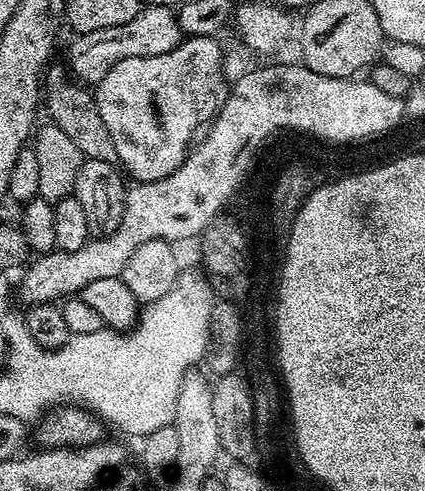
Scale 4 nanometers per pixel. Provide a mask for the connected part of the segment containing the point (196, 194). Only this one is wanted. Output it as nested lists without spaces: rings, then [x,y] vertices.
[[[304,64],[296,65],[261,66],[258,70],[247,71],[234,86],[232,83],[225,95],[225,103],[221,105],[220,112],[213,119],[213,125],[204,138],[190,150],[185,157],[185,163],[175,168],[175,172],[171,172],[171,176],[163,180],[137,182],[126,189],[123,216],[115,232],[90,237],[89,242],[75,252],[56,249],[52,254],[42,254],[36,259],[37,263],[34,261],[24,271],[26,274],[21,278],[21,298],[25,304],[56,303],[58,300],[80,295],[81,290],[87,288],[87,284],[92,284],[94,280],[120,278],[135,248],[139,248],[139,244],[147,244],[147,240],[163,240],[180,244],[188,238],[196,239],[209,215],[213,214],[217,206],[224,202],[225,196],[233,186],[236,186],[237,177],[240,177],[241,171],[245,170],[250,151],[257,145],[258,139],[266,135],[266,131],[273,130],[276,126],[301,126],[325,137],[355,138],[363,134],[377,133],[377,130],[387,126],[394,126],[394,123],[398,123],[406,113],[406,103],[402,99],[386,96],[380,88],[375,88],[375,84],[367,80],[357,76],[352,78],[323,76],[319,72],[311,72],[311,68],[307,68]]]

